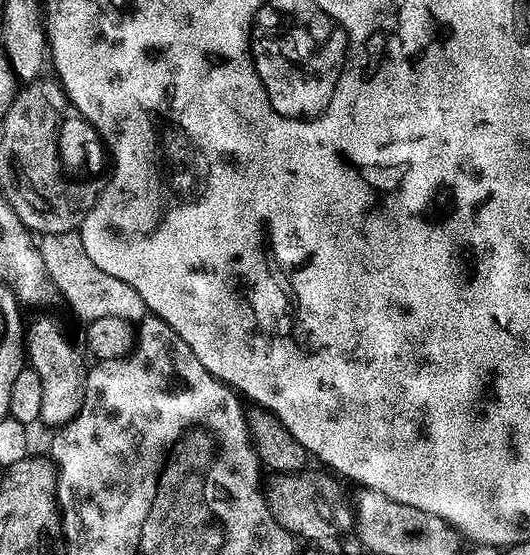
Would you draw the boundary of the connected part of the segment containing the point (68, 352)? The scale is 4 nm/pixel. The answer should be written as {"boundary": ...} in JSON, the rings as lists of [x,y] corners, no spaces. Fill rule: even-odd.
{"boundary":[[[40,319],[26,331],[26,359],[30,366],[42,377],[43,426],[59,429],[82,409],[84,400],[84,377],[86,363],[80,360],[76,347],[64,336],[64,331],[50,319]]]}

